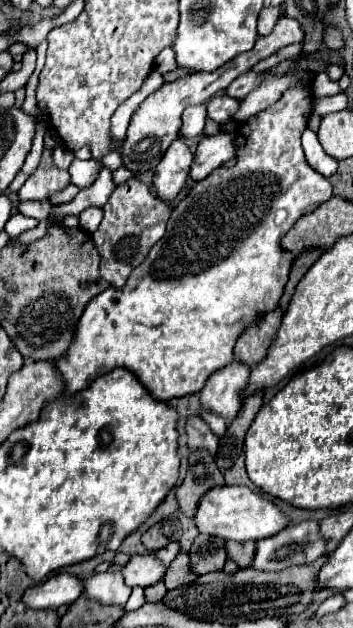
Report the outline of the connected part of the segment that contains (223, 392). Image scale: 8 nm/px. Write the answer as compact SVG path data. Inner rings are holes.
M236 358L228 366L216 370L200 390L200 404L230 422L242 406L240 394L248 380L248 372L248 366Z

